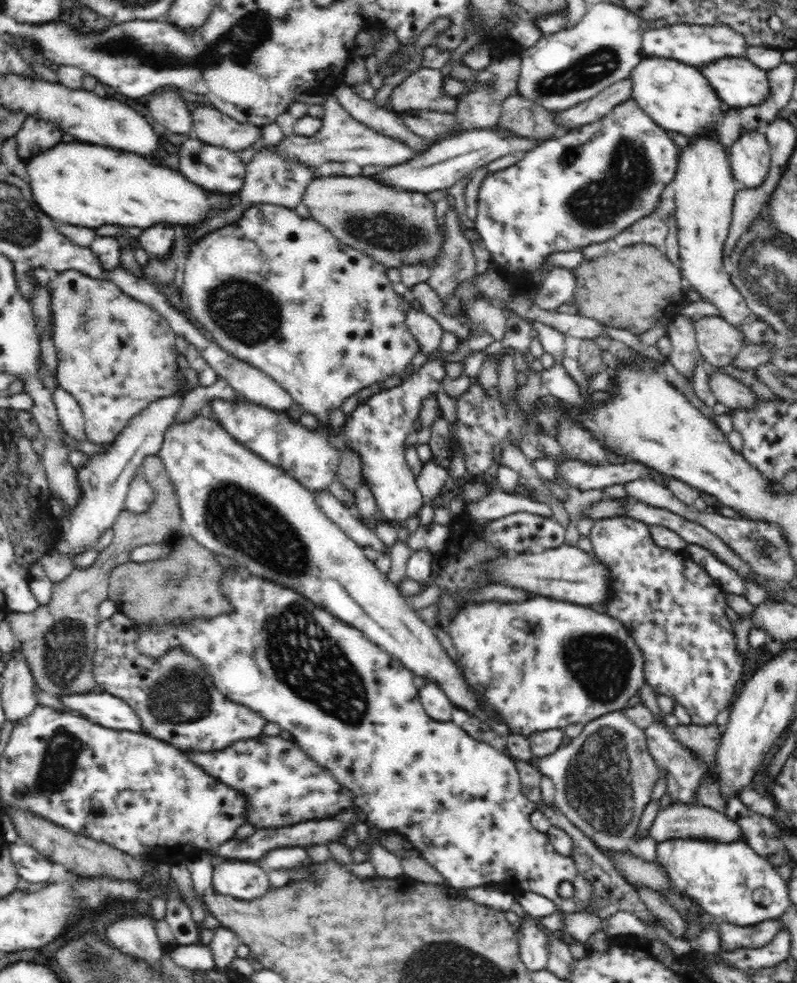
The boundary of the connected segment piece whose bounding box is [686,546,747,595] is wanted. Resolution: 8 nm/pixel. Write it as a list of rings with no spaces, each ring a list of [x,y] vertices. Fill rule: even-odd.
[[[697,546],[686,550],[686,554],[697,562],[706,572],[717,581],[726,593],[746,595],[746,578],[742,577],[734,567],[718,559],[712,551]]]

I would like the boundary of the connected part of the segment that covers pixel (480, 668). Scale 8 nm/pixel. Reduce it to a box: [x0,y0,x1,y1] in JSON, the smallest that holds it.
[448,596,647,737]

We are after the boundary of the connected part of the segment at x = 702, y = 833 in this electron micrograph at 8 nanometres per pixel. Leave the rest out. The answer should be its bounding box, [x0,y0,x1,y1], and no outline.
[648,803,745,843]

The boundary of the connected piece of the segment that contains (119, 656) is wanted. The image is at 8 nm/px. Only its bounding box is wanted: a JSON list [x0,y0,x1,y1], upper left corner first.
[93,613,266,752]

